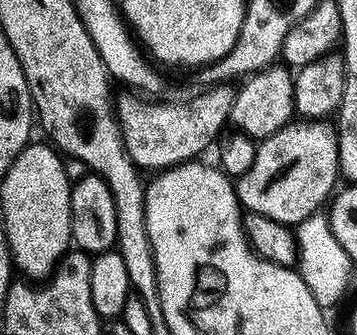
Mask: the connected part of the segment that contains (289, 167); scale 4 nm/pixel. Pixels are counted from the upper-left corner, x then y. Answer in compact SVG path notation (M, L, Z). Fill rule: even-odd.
M297 120L295 123L291 123L285 126L284 129L278 131L273 137L266 138L259 142L259 149L257 151L257 158L254 160L254 165L244 175L239 178L238 184L236 185L236 193L240 197L241 206L248 213L254 215L262 215L262 219L274 219L274 223L282 223L289 227L299 227L304 221L311 219L311 217L319 214L321 210L325 208L333 200L334 194L337 192L338 184L341 180L340 169L339 169L339 139L337 137L337 126L329 123L327 120Z

